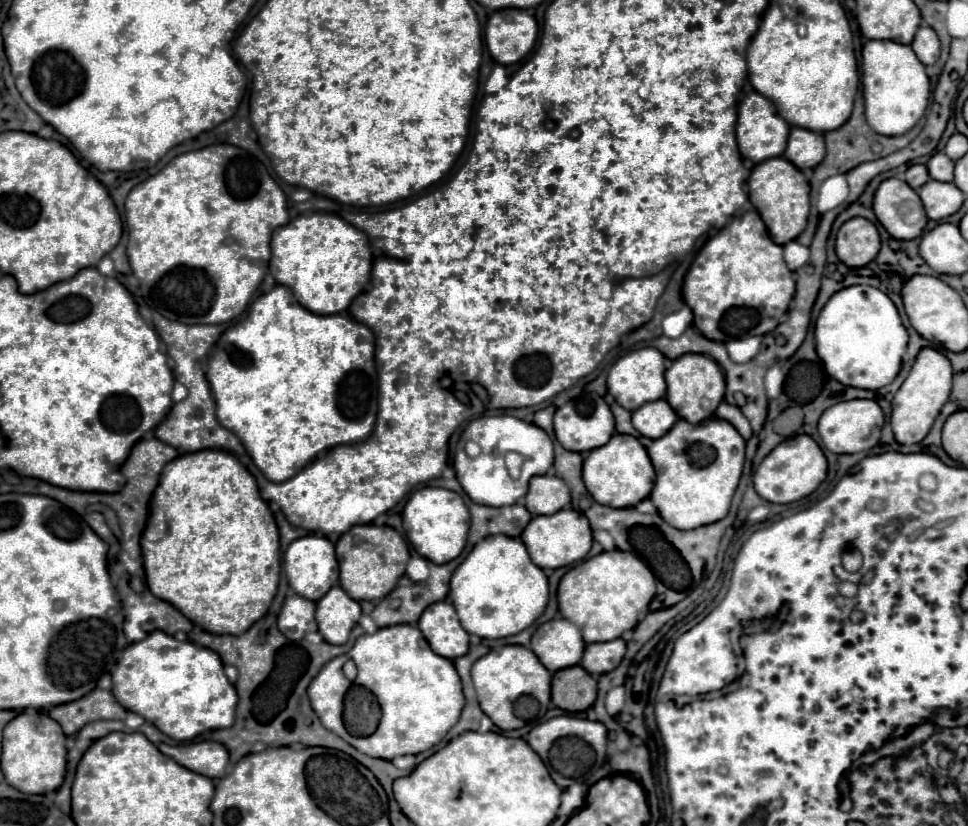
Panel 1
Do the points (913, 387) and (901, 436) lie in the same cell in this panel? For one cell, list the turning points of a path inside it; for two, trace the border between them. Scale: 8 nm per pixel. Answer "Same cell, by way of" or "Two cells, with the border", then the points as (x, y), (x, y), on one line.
Same cell, by way of (918, 415)

